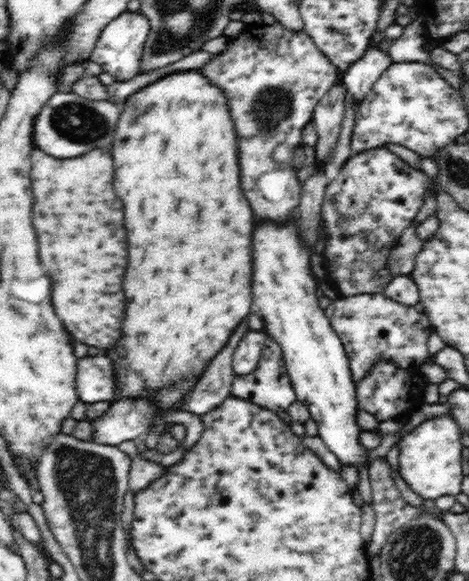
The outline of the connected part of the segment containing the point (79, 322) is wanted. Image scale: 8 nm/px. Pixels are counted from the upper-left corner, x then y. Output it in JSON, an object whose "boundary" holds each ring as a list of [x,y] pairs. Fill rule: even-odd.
{"boundary":[[[35,148],[32,151],[33,166],[31,166],[31,182],[33,182],[33,228],[37,228],[37,240],[39,240],[39,256],[41,256],[41,264],[45,264],[45,272],[49,274],[49,278],[53,280],[53,306],[57,308],[57,316],[61,316],[61,322],[67,328],[67,332],[73,334],[75,340],[85,342],[87,346],[95,346],[95,348],[111,348],[113,344],[117,344],[119,336],[121,336],[121,322],[125,316],[125,296],[123,296],[123,276],[125,276],[125,268],[127,268],[127,234],[123,228],[123,206],[121,200],[117,198],[115,190],[113,190],[113,158],[109,150],[91,150],[85,156],[73,158],[73,160],[57,160],[49,154],[45,154],[41,149]]]}

